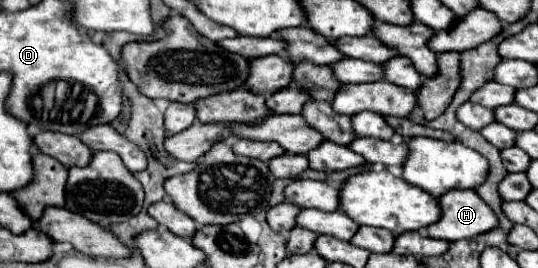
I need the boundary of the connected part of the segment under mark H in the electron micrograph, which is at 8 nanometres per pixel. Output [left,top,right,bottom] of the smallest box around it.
[426,190,498,242]

